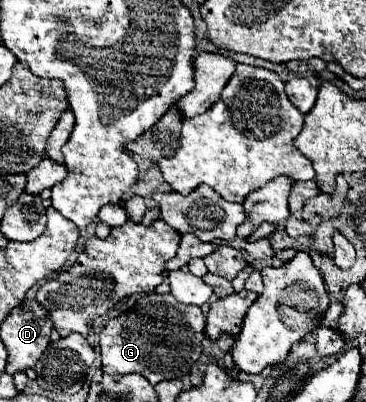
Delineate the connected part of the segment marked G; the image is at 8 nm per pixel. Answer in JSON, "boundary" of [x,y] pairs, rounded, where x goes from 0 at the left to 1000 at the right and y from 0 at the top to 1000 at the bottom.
{"boundary":[[[388,734],[350,774],[295,799],[273,828],[279,923],[301,933],[383,928],[415,958],[519,928],[552,883],[557,784],[536,759],[503,759],[475,734]]]}

